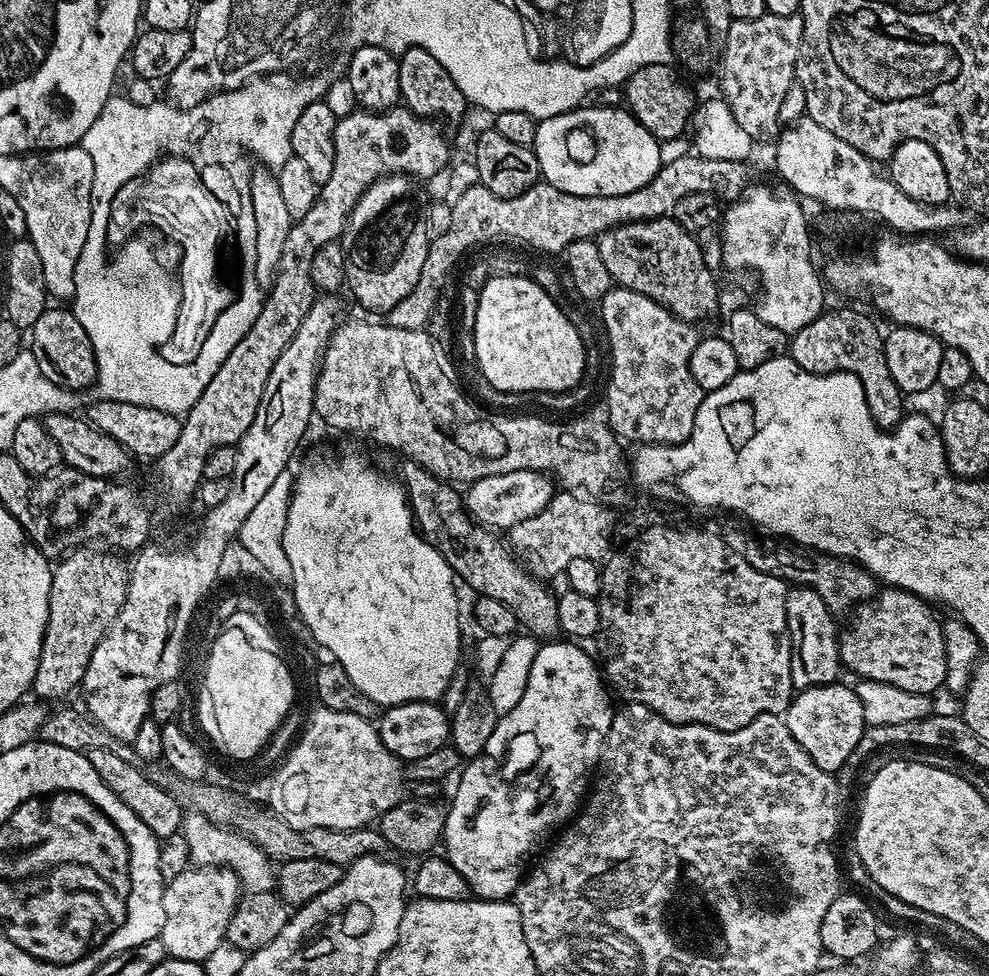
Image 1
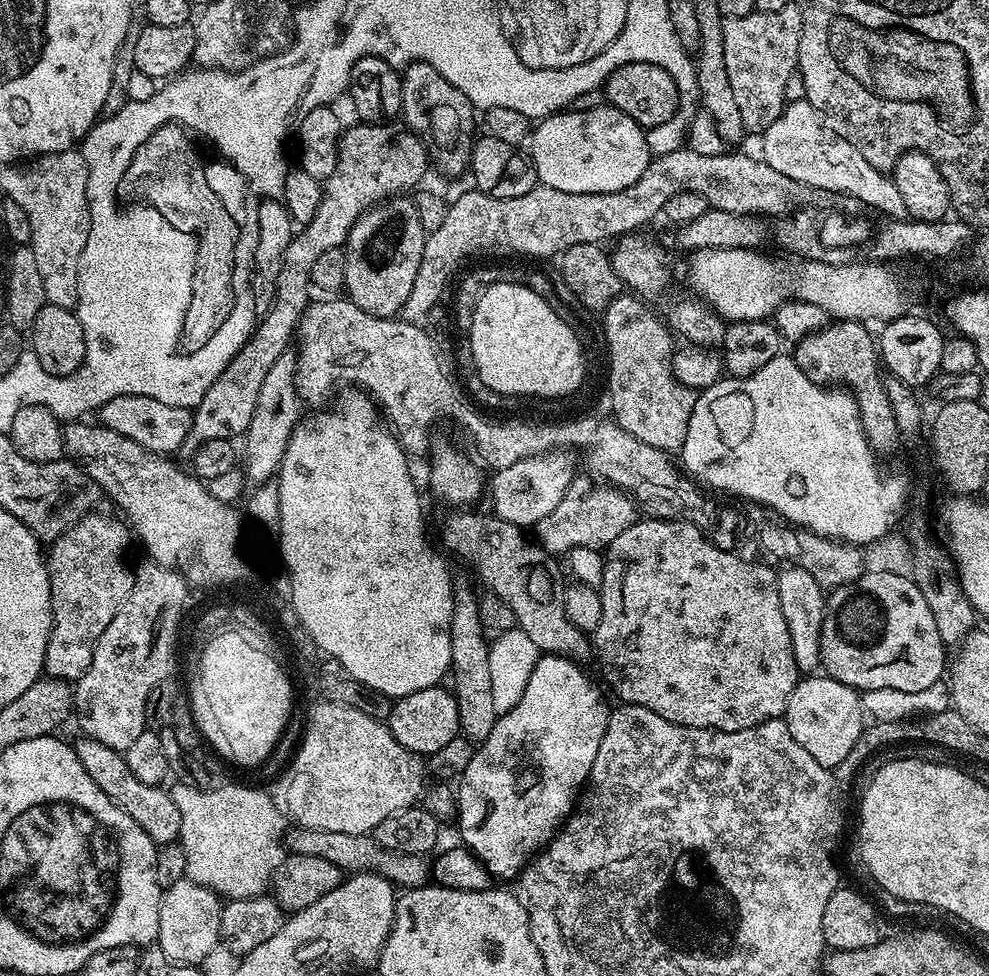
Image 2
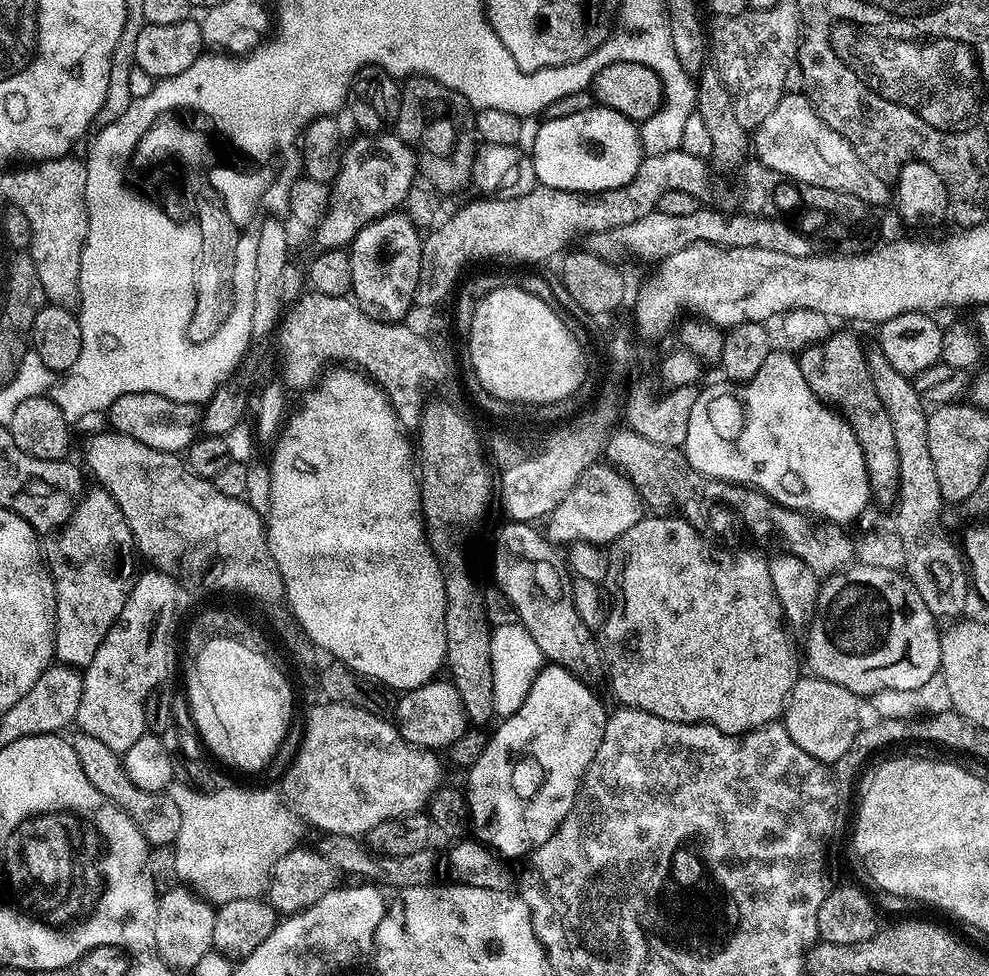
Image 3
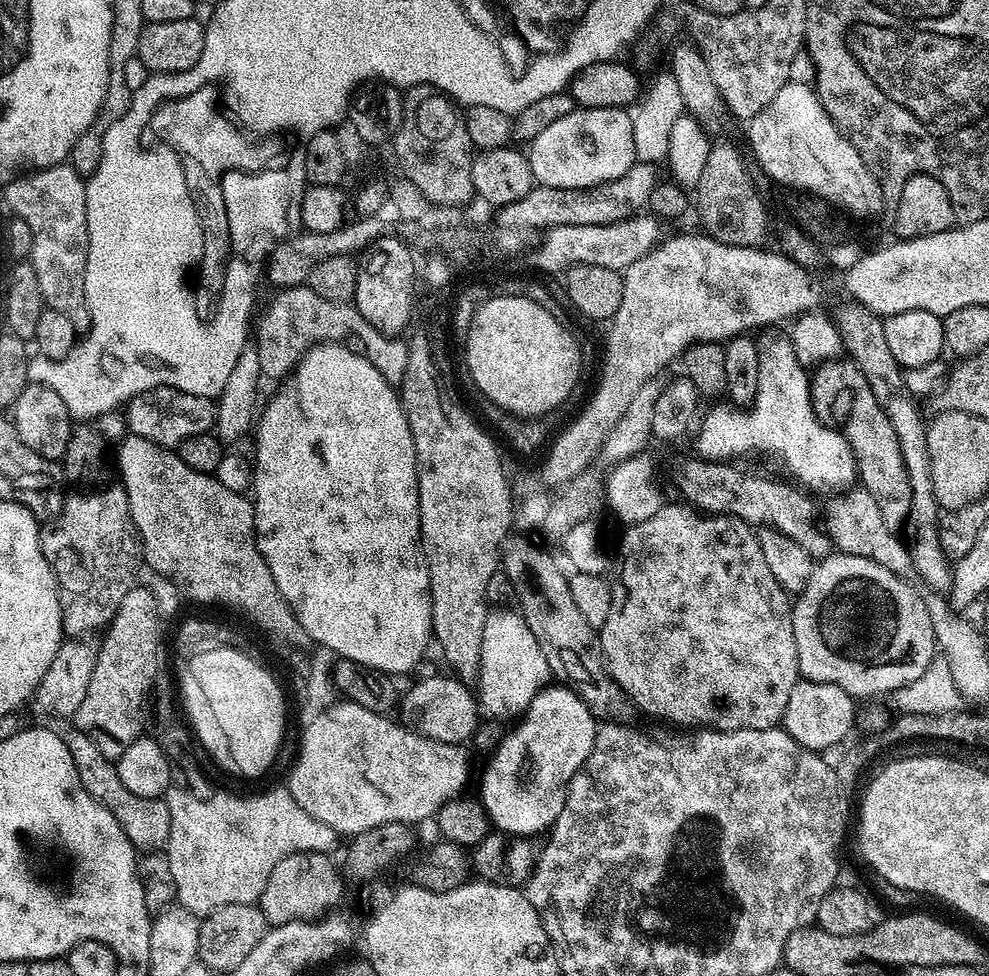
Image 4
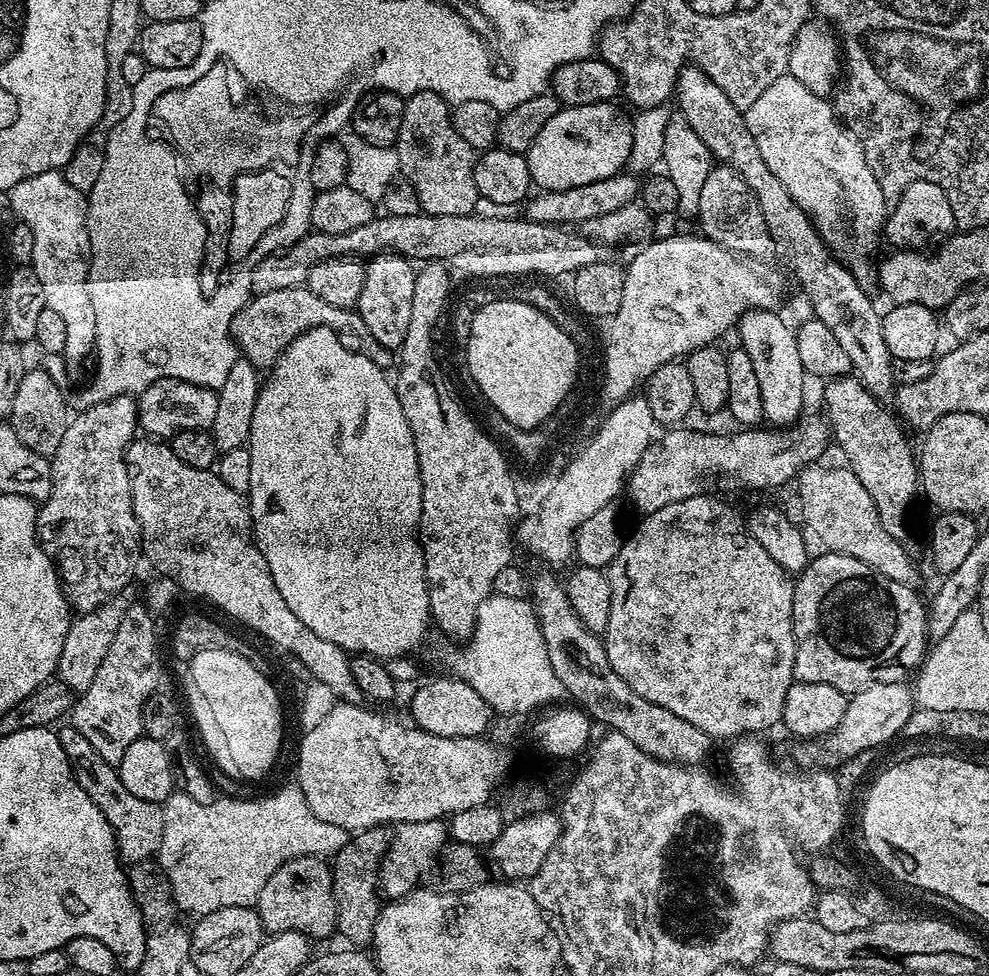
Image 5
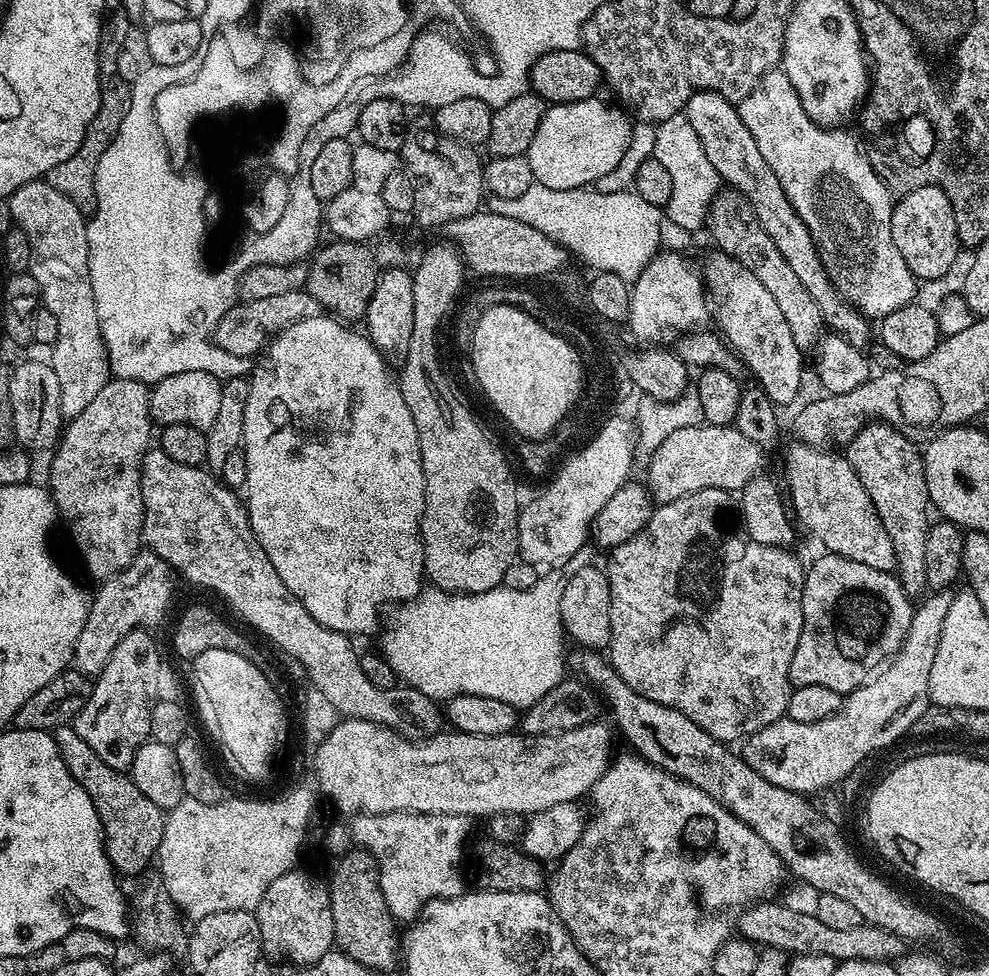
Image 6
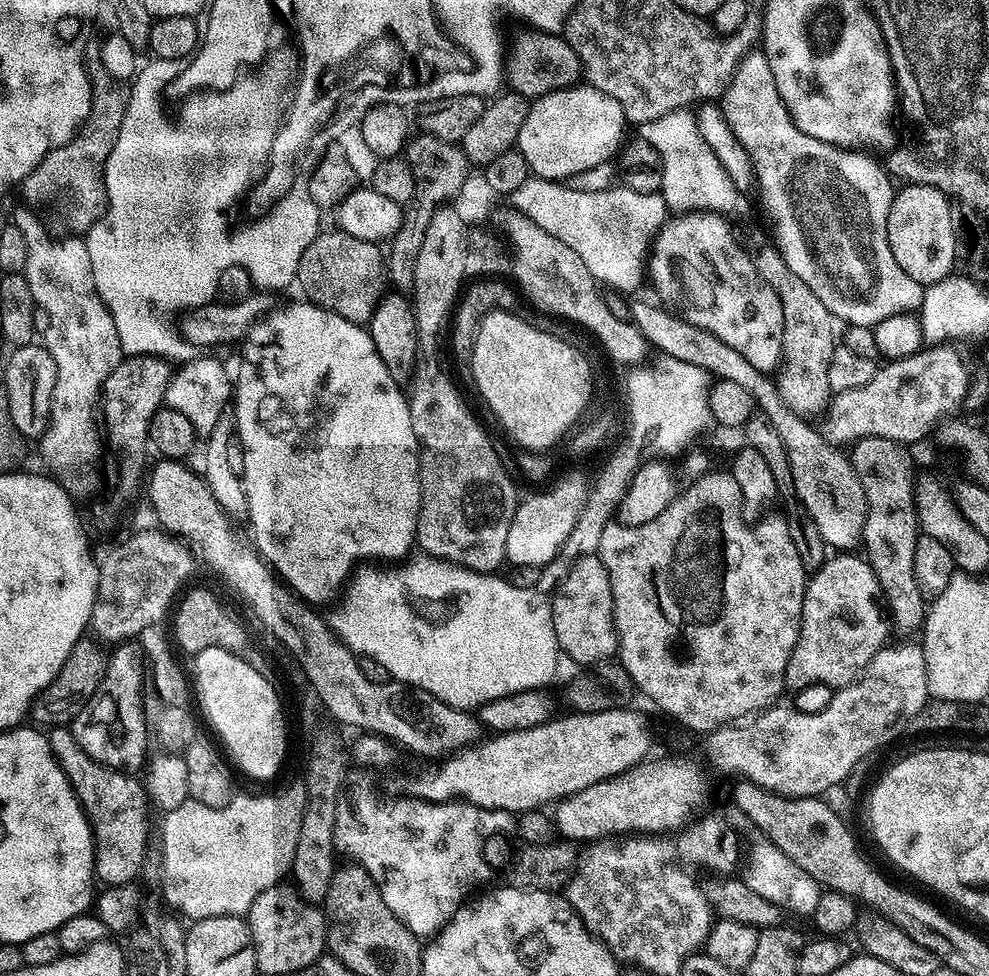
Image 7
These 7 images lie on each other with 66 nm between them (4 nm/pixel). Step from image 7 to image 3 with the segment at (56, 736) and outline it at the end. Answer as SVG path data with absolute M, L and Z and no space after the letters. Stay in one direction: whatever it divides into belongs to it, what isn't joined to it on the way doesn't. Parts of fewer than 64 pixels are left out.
M79 730L73 731L73 733L73 736L70 736L72 749L74 754L78 754L78 762L82 766L82 771L86 773L86 778L90 778L94 790L98 790L98 794L102 794L107 800L111 800L114 806L121 808L132 819L134 826L138 826L138 830L148 839L149 845L172 846L178 838L179 816L178 809L174 806L174 801L168 796L167 791L151 792L150 790L139 789L126 774L121 753L110 750L110 746L105 746L101 740L93 738L90 734Z

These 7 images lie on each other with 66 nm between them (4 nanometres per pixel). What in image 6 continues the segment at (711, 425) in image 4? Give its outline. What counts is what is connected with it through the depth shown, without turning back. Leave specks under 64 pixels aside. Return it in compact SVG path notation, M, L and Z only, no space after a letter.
M712 250L705 258L702 283L710 293L714 320L716 316L723 339L738 353L743 367L752 371L756 379L753 381L776 405L790 403L800 388L802 354L790 334L790 326L786 326L786 318L778 302L774 302L766 286L762 286L762 282L758 282L758 278L754 278L746 266L719 250Z

